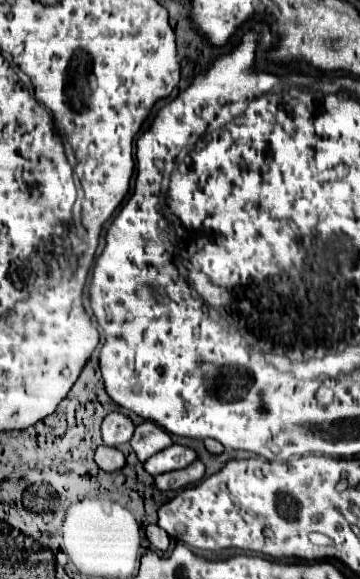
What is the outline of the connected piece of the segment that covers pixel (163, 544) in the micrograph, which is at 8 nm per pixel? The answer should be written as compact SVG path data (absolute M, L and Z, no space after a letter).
M147 525L147 539L149 539L149 543L157 549L157 551L161 551L161 553L167 553L169 551L169 545L171 545L171 539L169 539L169 535L165 533L165 531L161 531L161 527L157 527L157 525Z

